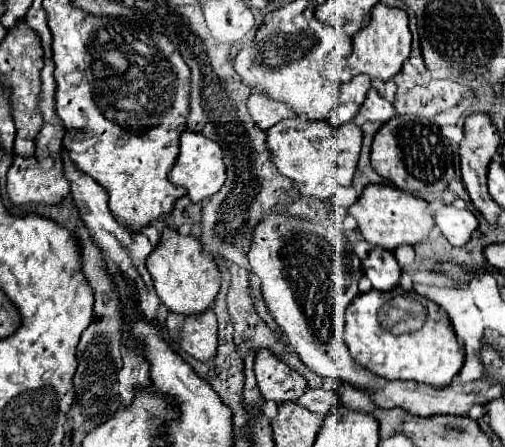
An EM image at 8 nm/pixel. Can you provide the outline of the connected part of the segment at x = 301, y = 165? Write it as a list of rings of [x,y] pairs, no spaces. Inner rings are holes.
[[[296,116],[266,130],[266,148],[270,150],[278,172],[292,182],[298,182],[302,196],[314,196],[318,200],[328,200],[338,188],[352,186],[360,146],[362,130],[354,122],[346,124],[346,128],[330,128],[326,120],[312,122],[306,120],[306,116]]]

